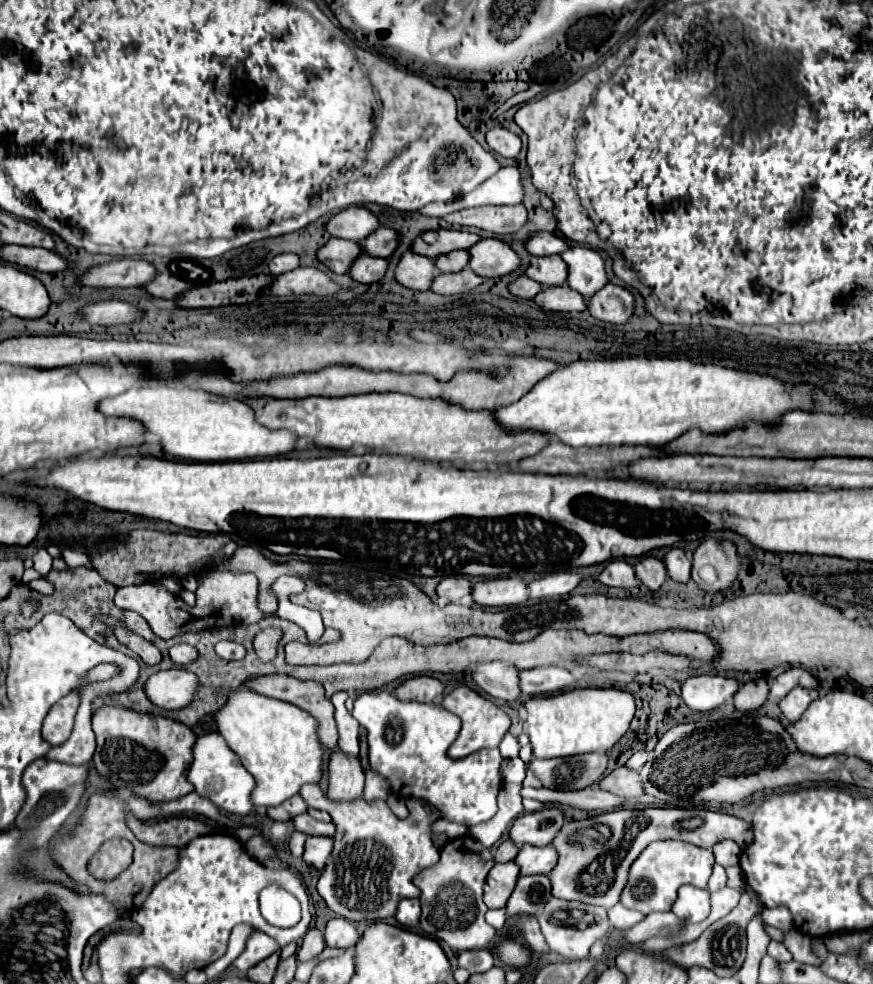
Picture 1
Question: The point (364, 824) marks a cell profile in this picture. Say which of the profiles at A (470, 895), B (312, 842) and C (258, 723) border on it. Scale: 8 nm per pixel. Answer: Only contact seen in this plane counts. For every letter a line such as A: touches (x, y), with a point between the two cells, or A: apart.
A: touches (423, 869)
B: touches (329, 854)
C: touches (307, 784)

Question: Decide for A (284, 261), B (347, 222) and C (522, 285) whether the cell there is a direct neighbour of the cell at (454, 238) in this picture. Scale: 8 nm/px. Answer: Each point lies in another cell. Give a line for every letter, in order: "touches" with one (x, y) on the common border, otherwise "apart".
A: apart
B: apart
C: apart

